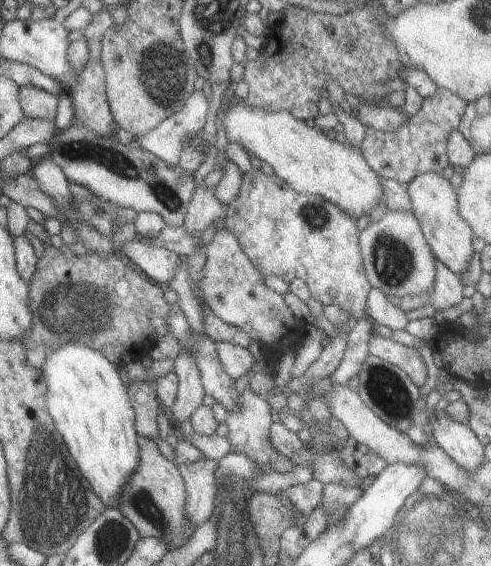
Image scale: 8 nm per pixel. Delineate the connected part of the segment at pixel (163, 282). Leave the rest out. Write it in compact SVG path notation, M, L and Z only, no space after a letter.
M130 241L120 247L122 253L148 277L150 281L158 283L166 289L172 277L176 277L176 271L182 263L182 257L168 249L158 249L152 245L146 245L144 241Z

